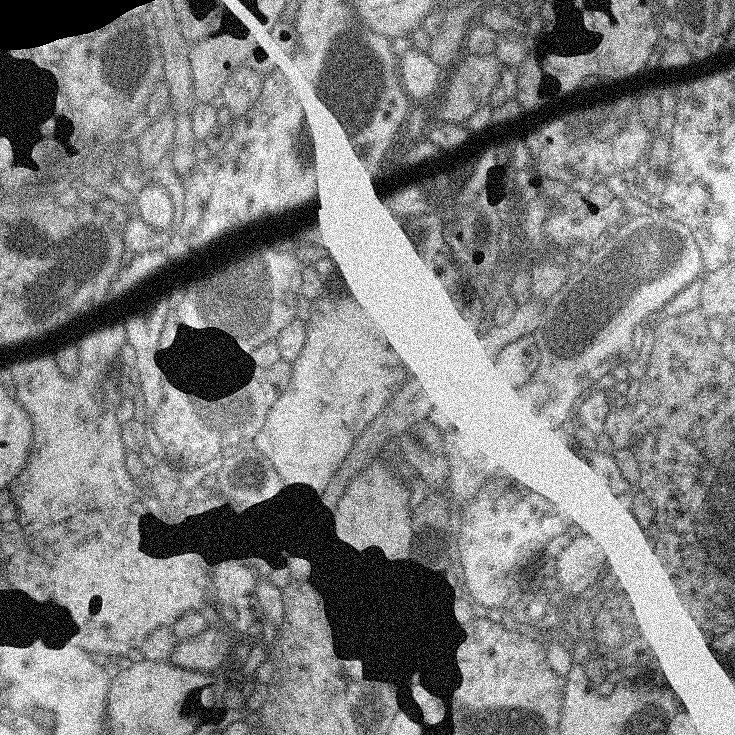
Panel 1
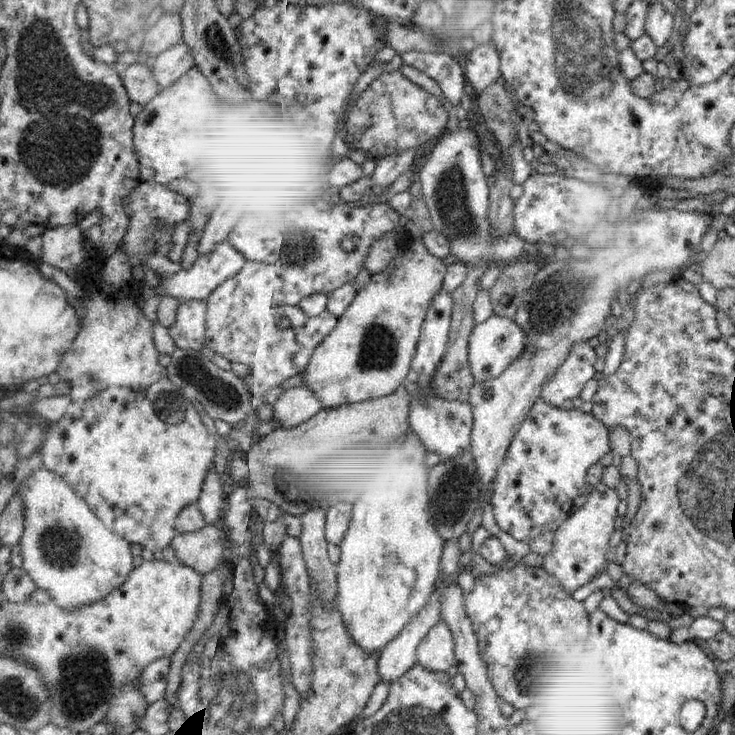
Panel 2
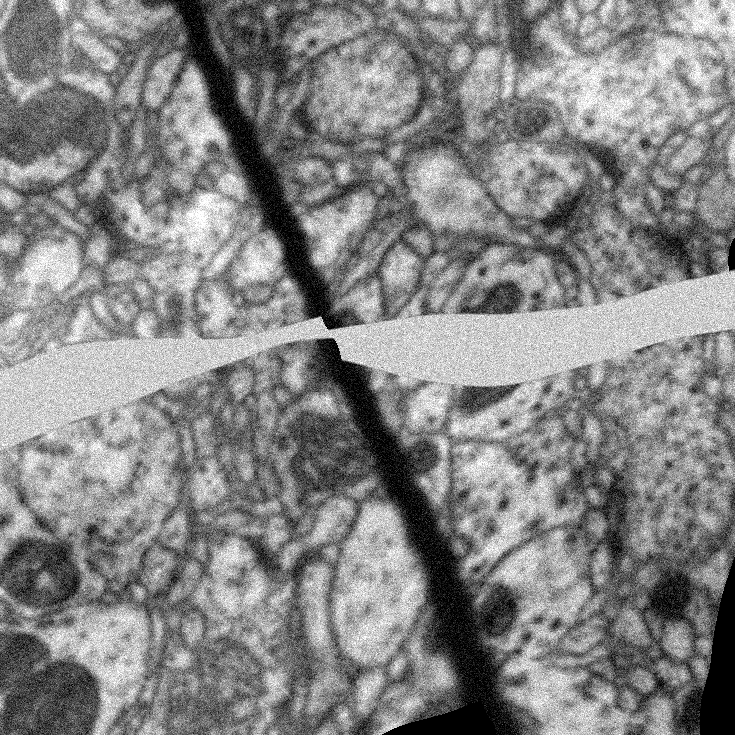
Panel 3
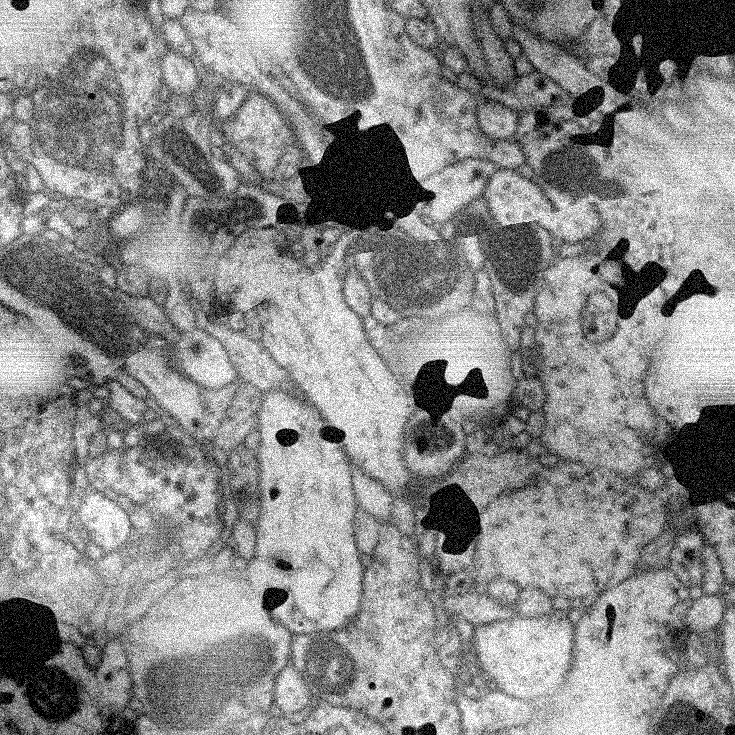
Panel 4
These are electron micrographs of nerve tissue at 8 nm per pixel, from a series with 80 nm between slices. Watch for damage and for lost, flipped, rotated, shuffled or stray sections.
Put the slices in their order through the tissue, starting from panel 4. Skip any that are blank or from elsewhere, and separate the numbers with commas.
4, 1, 2, 3

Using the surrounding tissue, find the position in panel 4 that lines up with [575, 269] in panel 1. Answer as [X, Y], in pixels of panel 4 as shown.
[109, 283]

